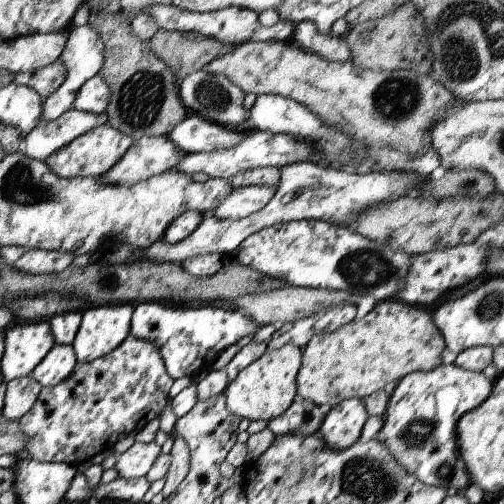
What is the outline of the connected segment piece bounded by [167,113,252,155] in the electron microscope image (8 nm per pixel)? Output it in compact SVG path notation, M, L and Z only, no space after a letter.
M189 113L167 136L172 144L176 144L176 148L180 148L187 155L228 150L240 144L251 132L252 130L238 132L234 128L224 128L222 124L216 124L199 115Z

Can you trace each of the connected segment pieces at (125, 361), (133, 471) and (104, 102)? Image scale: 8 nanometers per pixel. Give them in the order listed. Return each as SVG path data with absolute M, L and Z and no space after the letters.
M130 333L114 352L92 362L77 362L66 380L56 386L42 387L34 406L18 422L28 440L25 454L38 462L66 463L76 468L98 454L112 451L120 436L140 431L150 420L160 418L170 399L168 394L173 382L158 346L138 340Z
M155 440L148 444L135 442L128 450L117 456L113 468L120 478L144 477L162 451L163 447L158 446Z
M98 74L82 84L82 88L78 90L78 94L72 102L72 109L102 114L102 112L107 112L109 102L110 89Z

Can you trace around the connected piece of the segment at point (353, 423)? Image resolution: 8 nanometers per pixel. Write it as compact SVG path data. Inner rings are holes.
M342 400L336 408L330 409L320 427L319 431L326 446L332 450L350 448L354 442L358 442L368 417L363 400Z

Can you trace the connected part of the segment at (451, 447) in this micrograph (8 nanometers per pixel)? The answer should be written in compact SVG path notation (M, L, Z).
M454 363L439 364L430 372L411 372L402 378L389 398L384 424L376 437L388 446L394 460L422 484L452 486L462 493L462 482L470 484L470 479L456 444L458 421L482 404L490 396L492 387L493 380L482 372L464 370Z

